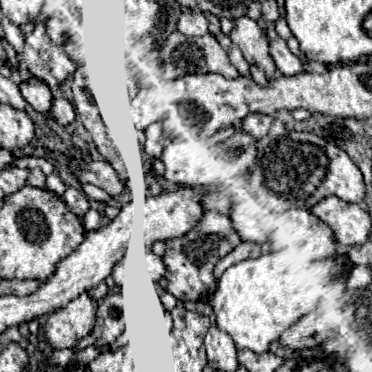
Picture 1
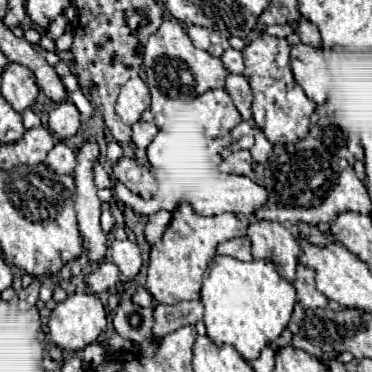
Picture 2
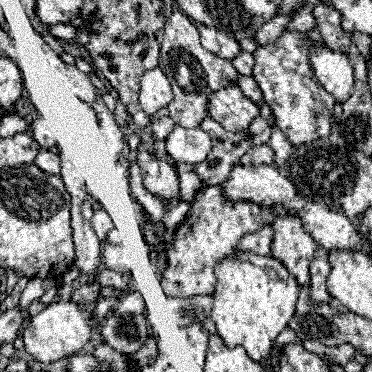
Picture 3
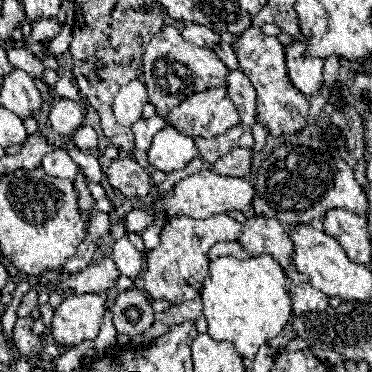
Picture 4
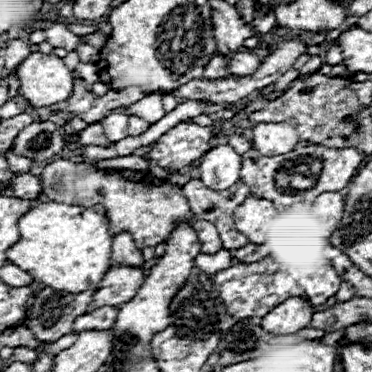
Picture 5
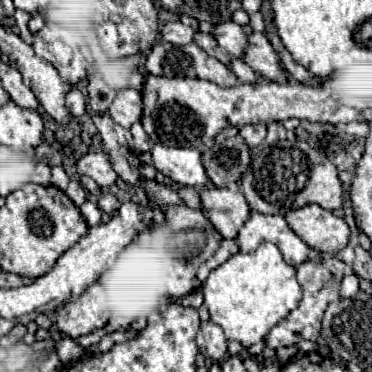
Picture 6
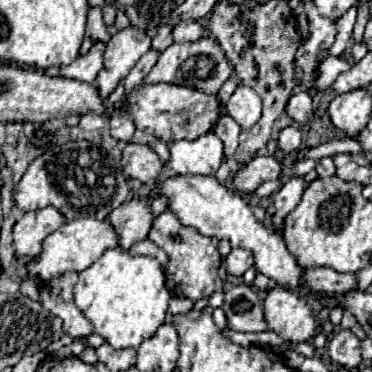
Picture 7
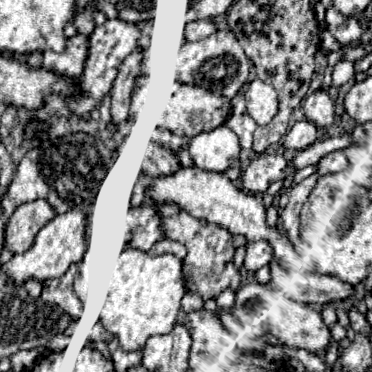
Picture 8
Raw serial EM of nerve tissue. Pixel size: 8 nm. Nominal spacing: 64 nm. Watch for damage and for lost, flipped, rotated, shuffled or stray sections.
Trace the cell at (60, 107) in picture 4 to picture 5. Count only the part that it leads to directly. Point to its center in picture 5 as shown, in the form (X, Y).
(243, 63)

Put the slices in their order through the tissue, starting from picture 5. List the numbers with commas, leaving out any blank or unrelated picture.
5, 3, 2, 4, 8, 7, 1, 6

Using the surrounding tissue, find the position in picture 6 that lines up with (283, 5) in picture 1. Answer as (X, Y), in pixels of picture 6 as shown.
(276, 13)

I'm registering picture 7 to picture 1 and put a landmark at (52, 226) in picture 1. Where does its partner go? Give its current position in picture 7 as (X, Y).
(314, 219)

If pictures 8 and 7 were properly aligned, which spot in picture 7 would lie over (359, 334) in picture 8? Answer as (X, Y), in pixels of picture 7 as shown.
(347, 323)

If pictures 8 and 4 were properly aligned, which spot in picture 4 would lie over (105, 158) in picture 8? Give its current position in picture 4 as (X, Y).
(262, 167)

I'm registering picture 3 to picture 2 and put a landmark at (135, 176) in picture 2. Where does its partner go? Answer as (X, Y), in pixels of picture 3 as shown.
(151, 170)

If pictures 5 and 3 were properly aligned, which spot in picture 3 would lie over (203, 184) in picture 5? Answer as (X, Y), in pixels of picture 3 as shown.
(204, 161)

